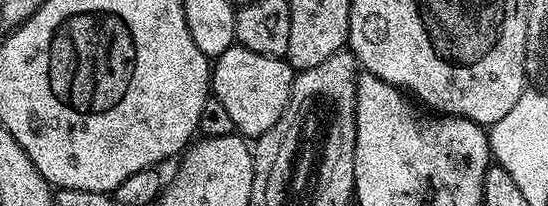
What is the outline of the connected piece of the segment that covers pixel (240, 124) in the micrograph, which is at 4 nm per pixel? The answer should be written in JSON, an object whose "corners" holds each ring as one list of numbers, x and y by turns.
{"corners":[[238,45,225,49,211,68,211,95,225,105,235,131,244,137,258,137,273,129,291,96,296,70,286,58,265,57]]}

